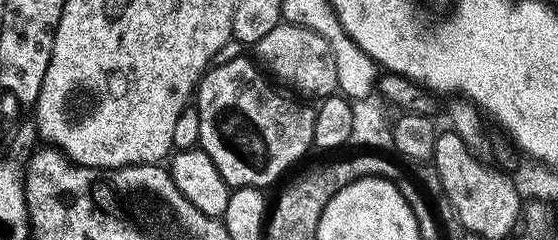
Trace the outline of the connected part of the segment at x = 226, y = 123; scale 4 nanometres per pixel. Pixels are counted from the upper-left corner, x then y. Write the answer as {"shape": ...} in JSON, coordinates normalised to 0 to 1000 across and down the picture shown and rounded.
{"shape":[[[405,238],[387,254],[349,400],[346,483],[357,517],[355,617],[375,646],[412,779],[478,779],[498,721],[511,717],[543,633],[552,633],[559,475],[527,417],[505,421],[487,342],[448,250]]]}

